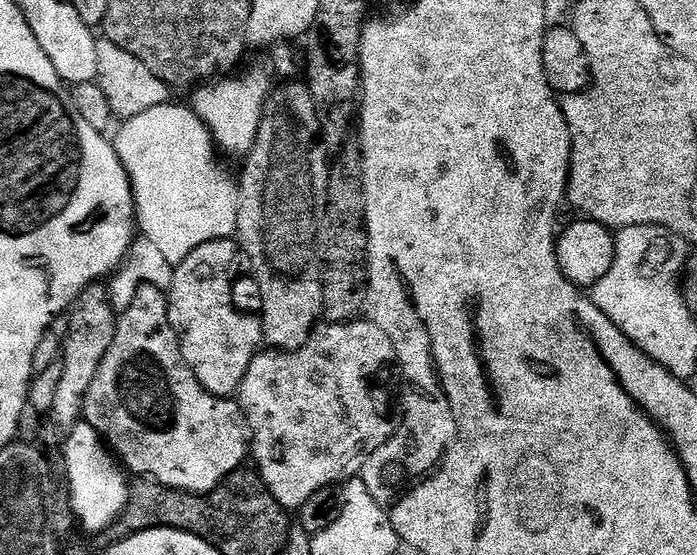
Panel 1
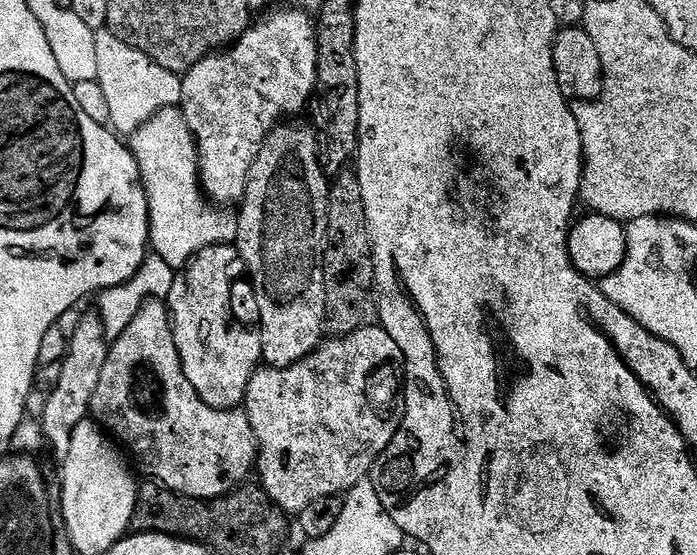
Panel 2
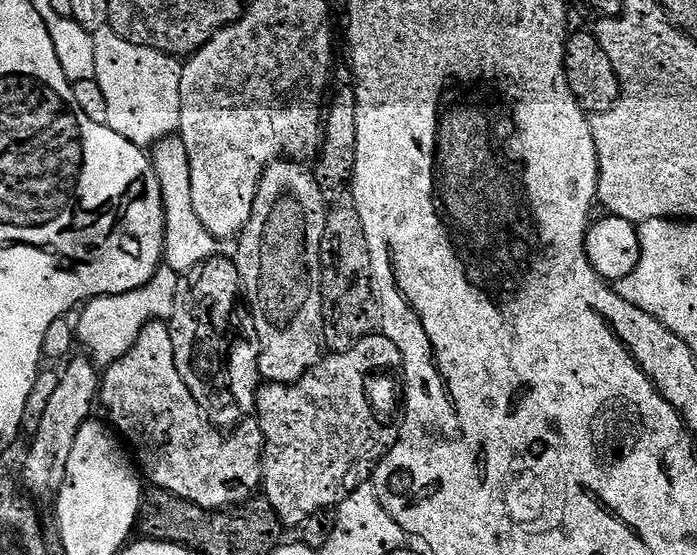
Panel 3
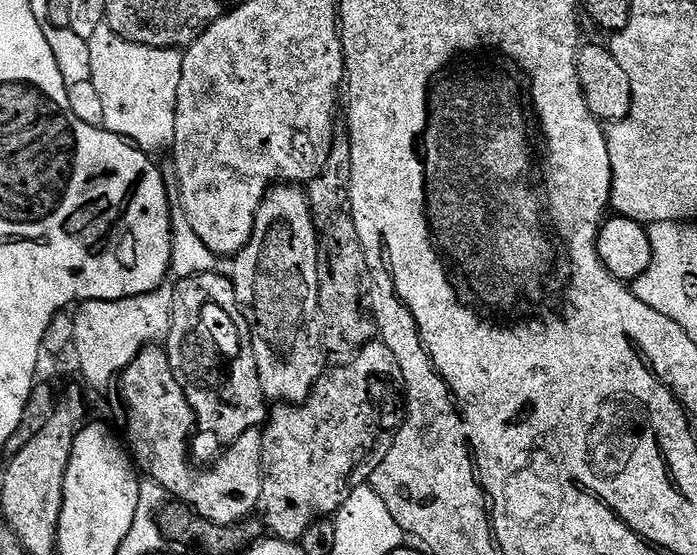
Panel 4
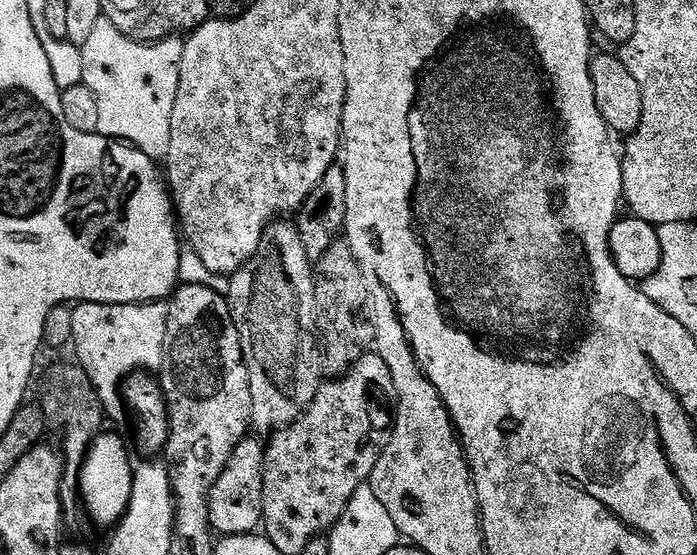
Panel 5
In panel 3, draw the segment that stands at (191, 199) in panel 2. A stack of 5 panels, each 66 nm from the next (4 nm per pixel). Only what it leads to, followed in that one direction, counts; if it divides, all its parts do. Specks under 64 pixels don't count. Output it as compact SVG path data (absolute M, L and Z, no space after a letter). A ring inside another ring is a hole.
M178 136L167 137L157 141L152 150L153 168L159 180L163 194L164 206L164 254L165 267L175 272L187 274L204 260L211 259L219 253L219 241L198 221L190 199L189 156L185 144Z

